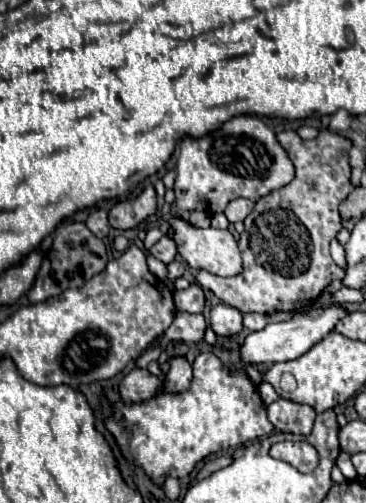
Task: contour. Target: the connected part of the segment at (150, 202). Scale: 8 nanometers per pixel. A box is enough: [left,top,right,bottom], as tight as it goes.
[109,186,157,230]

